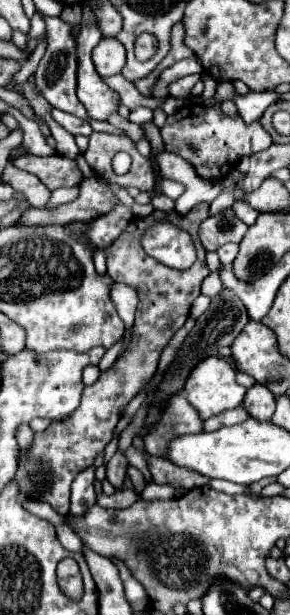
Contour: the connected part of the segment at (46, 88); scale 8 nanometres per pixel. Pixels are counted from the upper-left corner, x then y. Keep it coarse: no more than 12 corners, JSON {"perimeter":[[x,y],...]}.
{"perimeter":[[47,17],[35,81],[51,107],[87,121],[75,95],[71,25]]}

